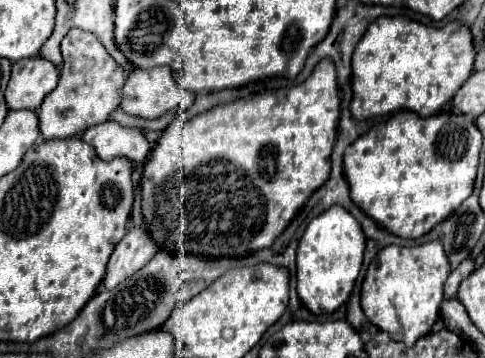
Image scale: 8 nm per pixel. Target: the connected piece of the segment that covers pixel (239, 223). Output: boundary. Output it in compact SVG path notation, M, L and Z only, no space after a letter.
M322 60L308 80L298 86L220 104L182 124L174 120L150 152L140 182L144 228L150 238L172 256L242 258L270 248L312 192L330 178L330 154L336 142L338 116L336 70L330 60Z

